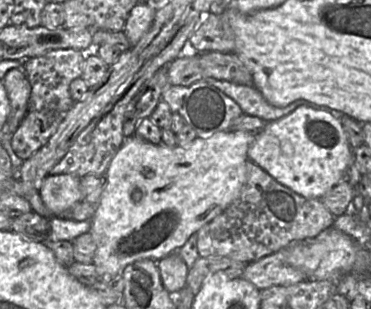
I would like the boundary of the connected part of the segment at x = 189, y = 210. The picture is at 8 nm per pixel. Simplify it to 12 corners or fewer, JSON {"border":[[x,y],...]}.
{"border":[[258,134],[125,137],[91,219],[101,279],[240,196]]}

